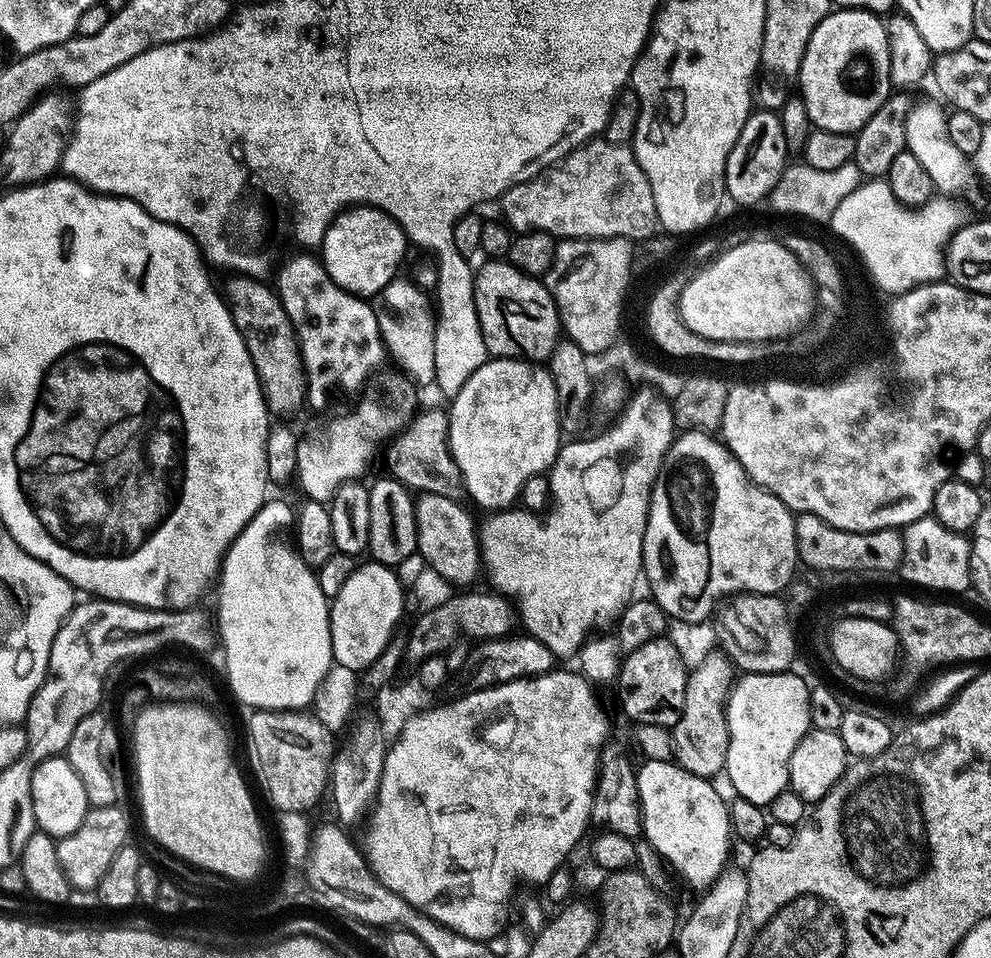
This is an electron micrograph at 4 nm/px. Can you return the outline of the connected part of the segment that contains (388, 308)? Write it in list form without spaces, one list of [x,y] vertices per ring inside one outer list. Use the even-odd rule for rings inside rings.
[[[397,278],[391,280],[371,301],[374,314],[378,318],[380,337],[384,339],[387,355],[396,359],[401,373],[407,376],[413,384],[431,385],[435,381],[434,374],[434,334],[436,321],[434,308],[423,291],[417,288],[411,279]]]

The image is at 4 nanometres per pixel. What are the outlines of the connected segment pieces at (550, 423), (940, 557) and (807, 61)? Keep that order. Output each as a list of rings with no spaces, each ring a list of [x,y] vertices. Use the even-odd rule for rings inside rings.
[[[490,358],[466,378],[466,386],[451,397],[450,404],[452,409],[448,408],[446,412],[448,448],[461,471],[467,499],[472,499],[480,508],[511,509],[520,499],[522,486],[526,486],[530,478],[547,473],[556,463],[556,455],[562,447],[560,411],[556,406],[552,373],[547,367],[523,359]]]
[[[929,514],[904,525],[902,535],[904,553],[898,569],[899,575],[904,575],[910,583],[917,584],[920,588],[933,588],[936,591],[933,593],[936,594],[964,592],[972,588],[972,545],[965,533],[942,526],[942,522],[938,522],[935,516]]]
[[[840,8],[829,12],[814,30],[802,58],[799,95],[813,125],[822,130],[859,132],[894,89],[890,78],[890,46],[885,21],[863,8]]]

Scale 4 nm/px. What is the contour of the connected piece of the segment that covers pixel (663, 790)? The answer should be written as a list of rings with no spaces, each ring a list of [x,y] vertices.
[[[644,760],[641,765],[636,768],[636,785],[638,786],[638,798],[640,799],[640,822],[642,825],[643,839],[648,840],[650,846],[656,851],[657,855],[660,856],[663,863],[667,865],[669,869],[672,867],[690,887],[700,888],[699,890],[711,888],[718,877],[729,867],[730,861],[728,861],[728,851],[731,850],[732,844],[734,845],[732,827],[728,821],[728,804],[726,800],[720,797],[720,792],[712,785],[715,783],[713,783],[711,779],[690,774],[686,770],[682,770],[679,764],[672,760]]]

